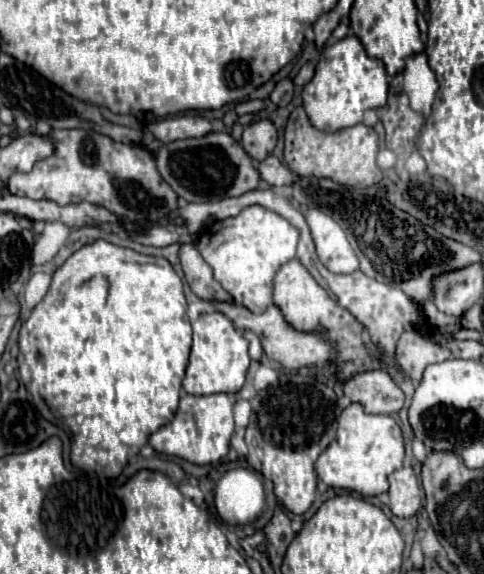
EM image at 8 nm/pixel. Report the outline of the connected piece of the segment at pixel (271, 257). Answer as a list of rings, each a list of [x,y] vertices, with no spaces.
[[[248,206],[238,216],[208,226],[196,246],[234,302],[260,314],[272,304],[272,278],[284,262],[296,256],[296,244],[298,232],[288,220],[268,208]]]

